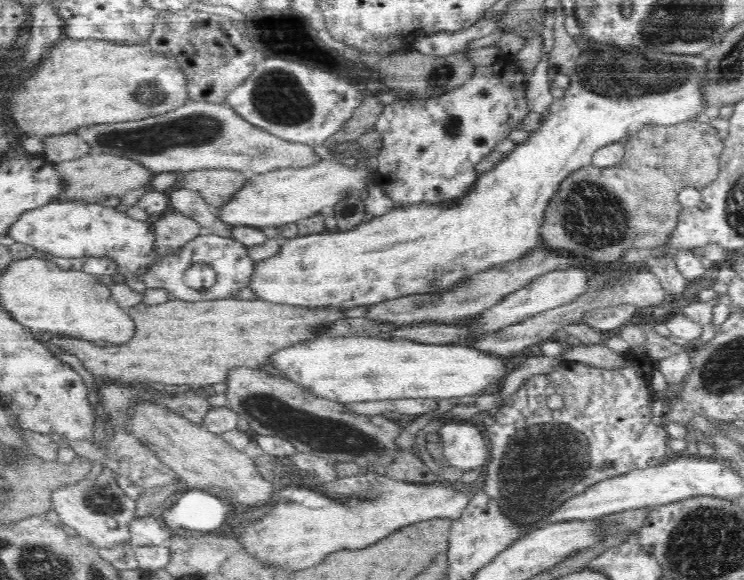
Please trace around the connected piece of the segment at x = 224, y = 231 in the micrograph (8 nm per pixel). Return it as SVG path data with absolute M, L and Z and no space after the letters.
M182 187L169 194L170 207L181 212L184 216L193 218L205 233L228 238L232 226L224 224L210 206L196 191Z

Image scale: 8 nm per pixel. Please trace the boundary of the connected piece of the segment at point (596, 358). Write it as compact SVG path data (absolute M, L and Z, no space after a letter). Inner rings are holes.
M606 344L570 346L562 354L562 360L574 361L603 369L625 368L628 360L613 352Z

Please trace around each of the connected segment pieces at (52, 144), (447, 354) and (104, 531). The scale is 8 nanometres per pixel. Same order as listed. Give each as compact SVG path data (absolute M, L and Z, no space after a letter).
M76 133L46 137L43 143L45 158L51 163L76 160L93 152L89 144Z
M368 336L340 338L314 338L294 346L288 346L272 354L269 362L278 377L304 387L304 391L320 398L348 405L353 402L370 402L397 398L458 398L480 393L498 392L507 376L504 360L495 355L484 354L474 348L459 344L423 344L406 340L383 340Z
M104 467L95 479L84 478L76 484L60 486L52 494L52 506L60 518L60 524L74 528L78 536L97 548L112 548L130 543L128 526L134 518L136 501L118 487L115 476L114 472Z

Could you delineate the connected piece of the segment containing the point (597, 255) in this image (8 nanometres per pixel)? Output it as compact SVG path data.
M686 120L676 125L648 125L629 135L625 146L626 156L620 163L598 168L592 164L571 172L561 183L546 207L540 238L546 248L565 250L572 257L596 262L622 260L623 253L630 248L654 248L664 246L672 236L682 205L676 200L682 188L702 190L708 182L716 180L719 173L719 158L723 140L711 124Z

